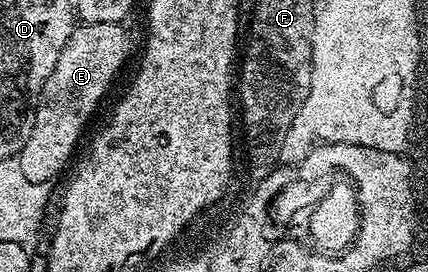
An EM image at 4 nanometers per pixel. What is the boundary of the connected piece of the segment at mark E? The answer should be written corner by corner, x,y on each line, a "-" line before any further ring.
92,22
91,24
79,23
73,34
68,38
52,74
42,87
42,95
38,98
38,103
34,110
34,125
32,134
24,146
24,150
19,152
17,160
20,162
20,170
24,170
24,178
28,182
40,182
50,184
53,176
65,166
70,160
70,155
74,152
74,147
78,144
78,139
82,136
82,131
86,128
86,123
90,120
90,115
98,108
98,103
106,96
106,91
110,88
110,83
114,80
114,75
122,68
122,63
126,60
126,32
122,24
112,22

